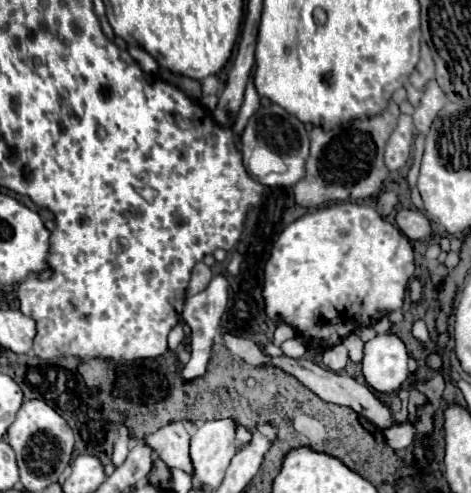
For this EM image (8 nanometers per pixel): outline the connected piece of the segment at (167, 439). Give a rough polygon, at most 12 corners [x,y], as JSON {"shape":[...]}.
{"shape":[[171,422],[145,444],[169,466],[191,474],[189,432]]}

